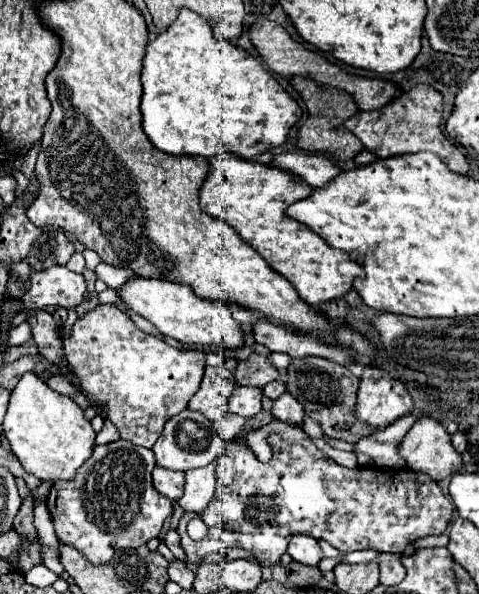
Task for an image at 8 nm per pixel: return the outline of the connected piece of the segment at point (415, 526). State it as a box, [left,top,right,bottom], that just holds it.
[178,433,452,575]

